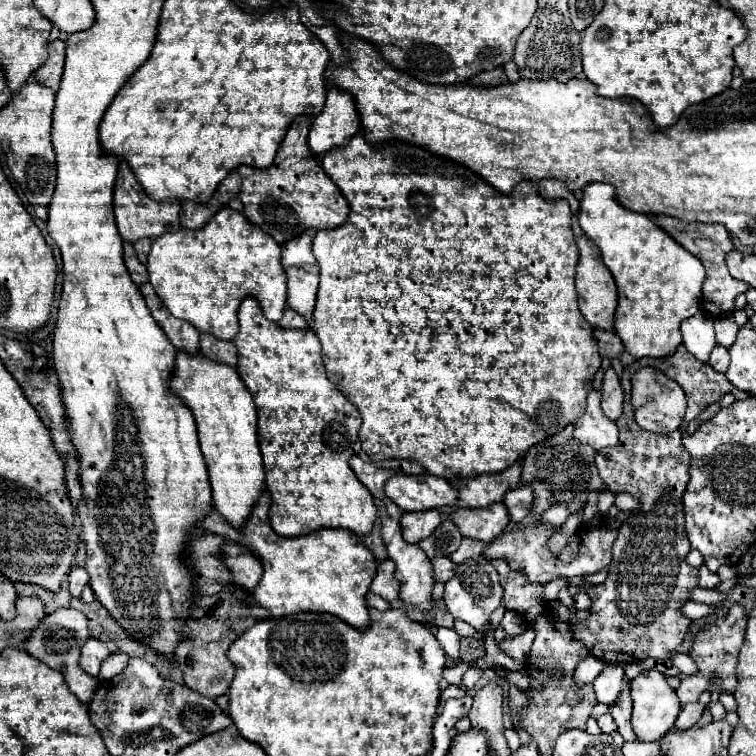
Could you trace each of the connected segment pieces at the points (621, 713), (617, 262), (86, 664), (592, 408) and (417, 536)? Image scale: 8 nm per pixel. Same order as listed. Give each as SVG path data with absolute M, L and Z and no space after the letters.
M625 676L623 678L623 688L621 688L621 696L619 696L619 702L615 702L611 706L611 716L615 718L617 722L617 728L619 732L623 734L625 740L635 740L635 734L633 734L633 728L631 728L631 680Z
M591 182L583 188L579 224L585 236L601 250L603 264L611 270L619 288L615 334L633 358L665 358L681 344L679 324L701 308L701 284L705 266L675 242L651 216L625 210L617 202L615 186Z
M89 638L85 642L85 646L81 648L81 666L87 674L91 674L93 678L99 676L99 670L101 670L101 662L109 656L109 648L105 642L101 640L95 640L95 638Z
M591 390L587 396L587 408L585 412L573 422L575 426L575 440L581 444L587 444L595 450L603 450L607 446L613 446L619 438L617 426L611 418L607 418L601 410L601 392Z
M423 510L423 512L403 512L401 530L403 538L409 544L417 544L427 538L441 524L439 510Z

